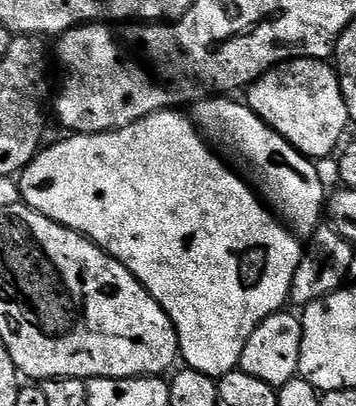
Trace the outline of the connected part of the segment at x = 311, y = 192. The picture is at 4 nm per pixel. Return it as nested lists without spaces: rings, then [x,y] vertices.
[[[207,98],[197,101],[189,109],[190,116],[185,116],[182,112],[185,111],[163,110],[148,114],[132,122],[132,126],[124,126],[111,132],[97,132],[87,136],[67,135],[67,140],[62,140],[51,148],[43,147],[34,161],[22,169],[17,183],[21,203],[26,207],[44,214],[60,226],[86,236],[95,246],[103,248],[113,260],[120,261],[168,314],[178,335],[178,350],[185,367],[195,368],[198,372],[217,378],[238,368],[240,354],[244,354],[244,346],[248,338],[252,338],[252,330],[256,330],[256,326],[260,326],[264,318],[287,307],[292,274],[296,274],[296,266],[300,266],[304,245],[313,236],[315,228],[319,227],[321,220],[318,219],[321,216],[323,219],[328,193],[320,184],[315,161],[297,152],[281,134],[273,132],[250,109],[249,104],[237,104],[234,98]]]

